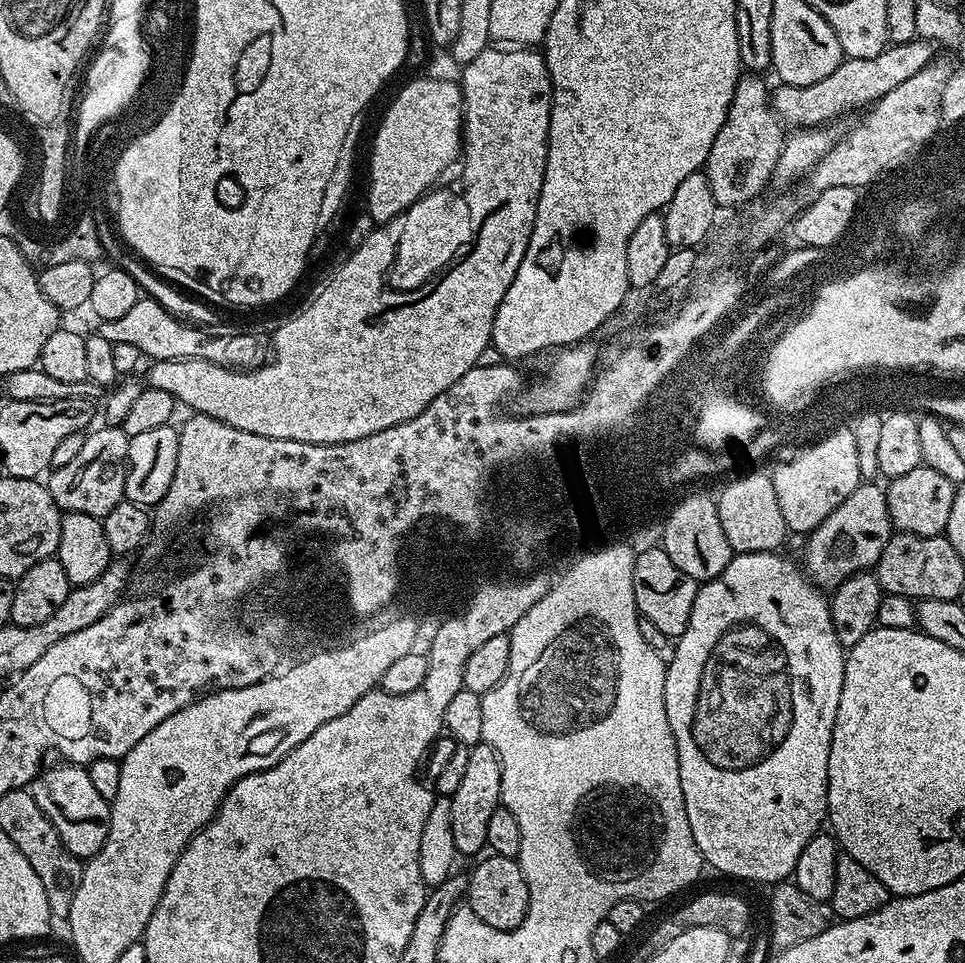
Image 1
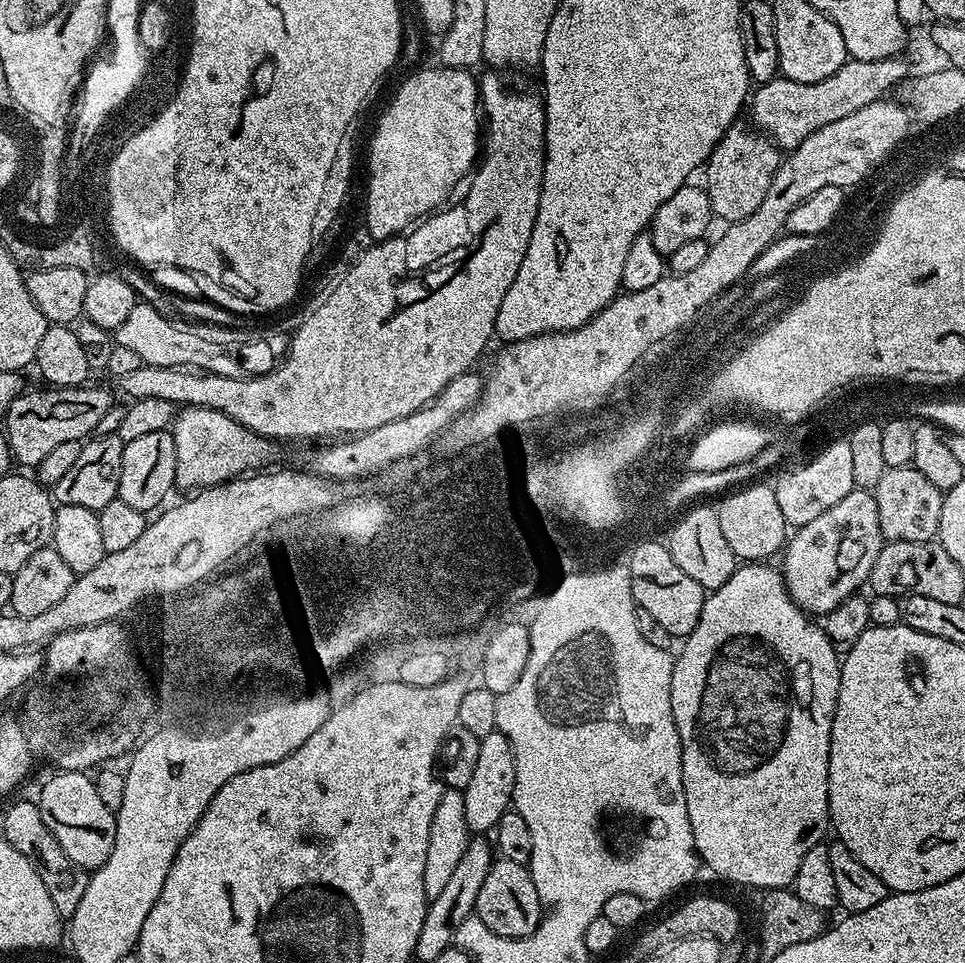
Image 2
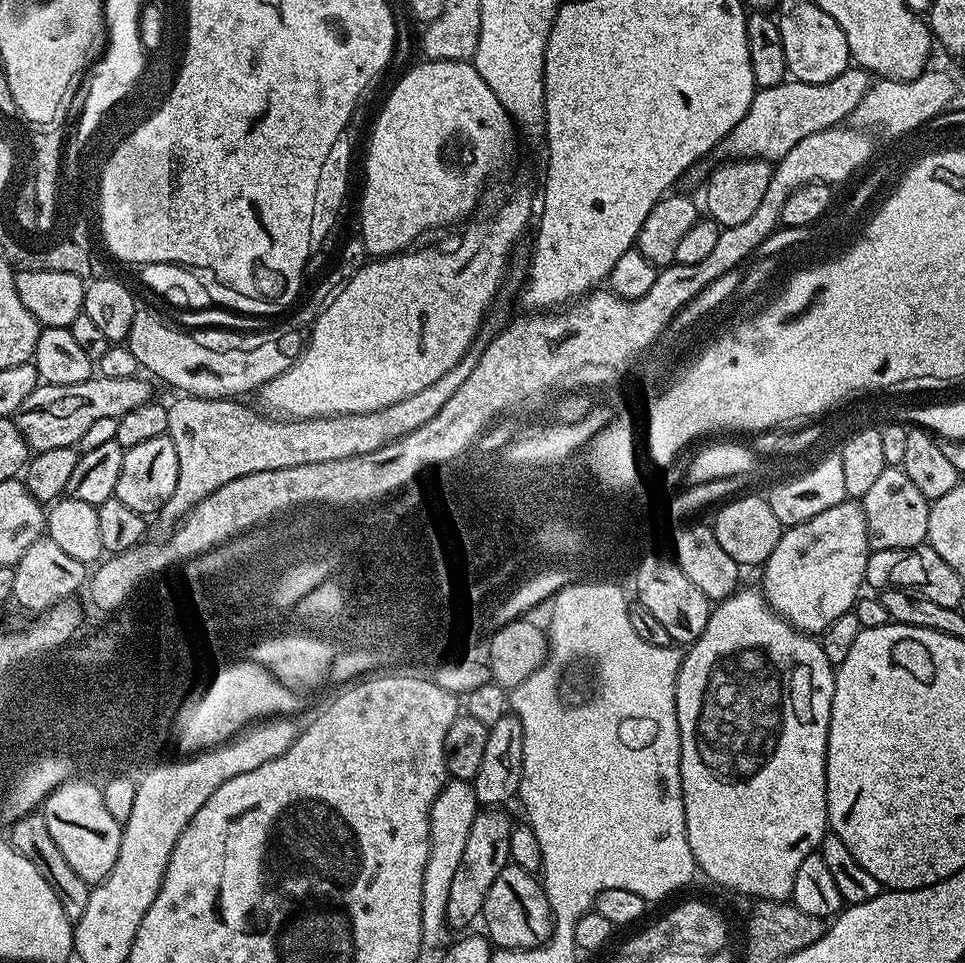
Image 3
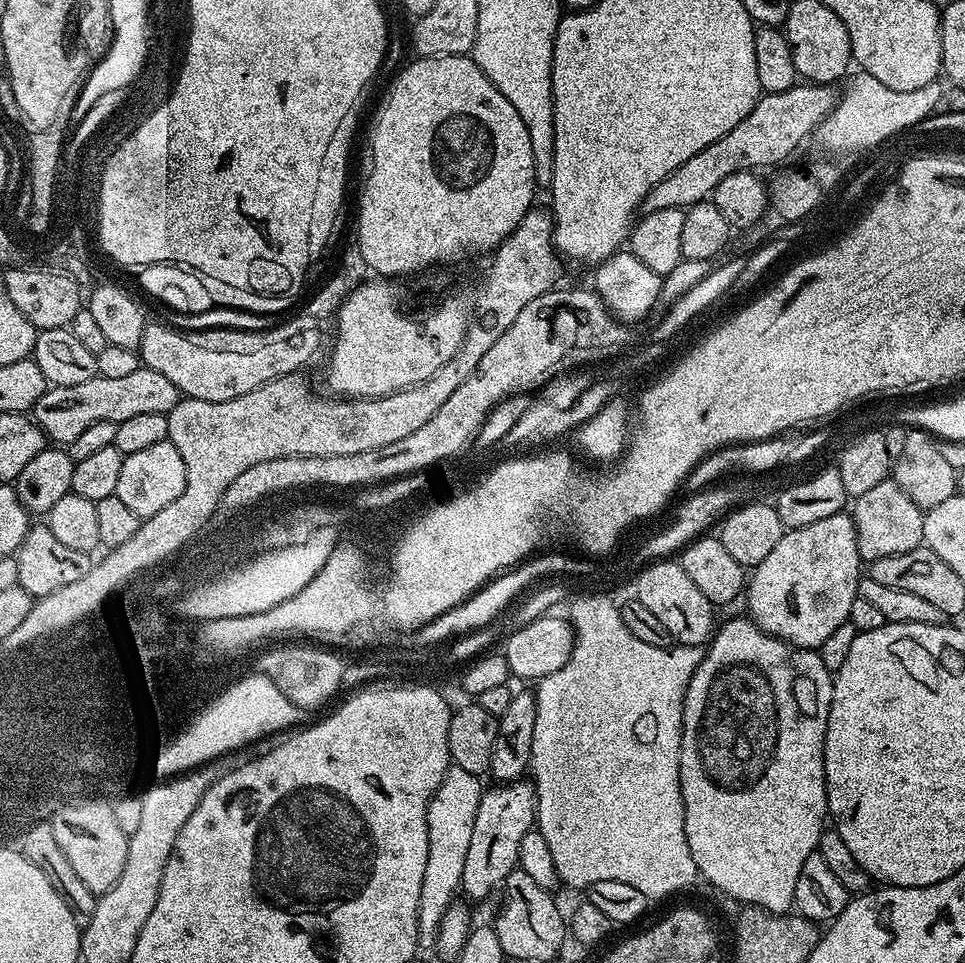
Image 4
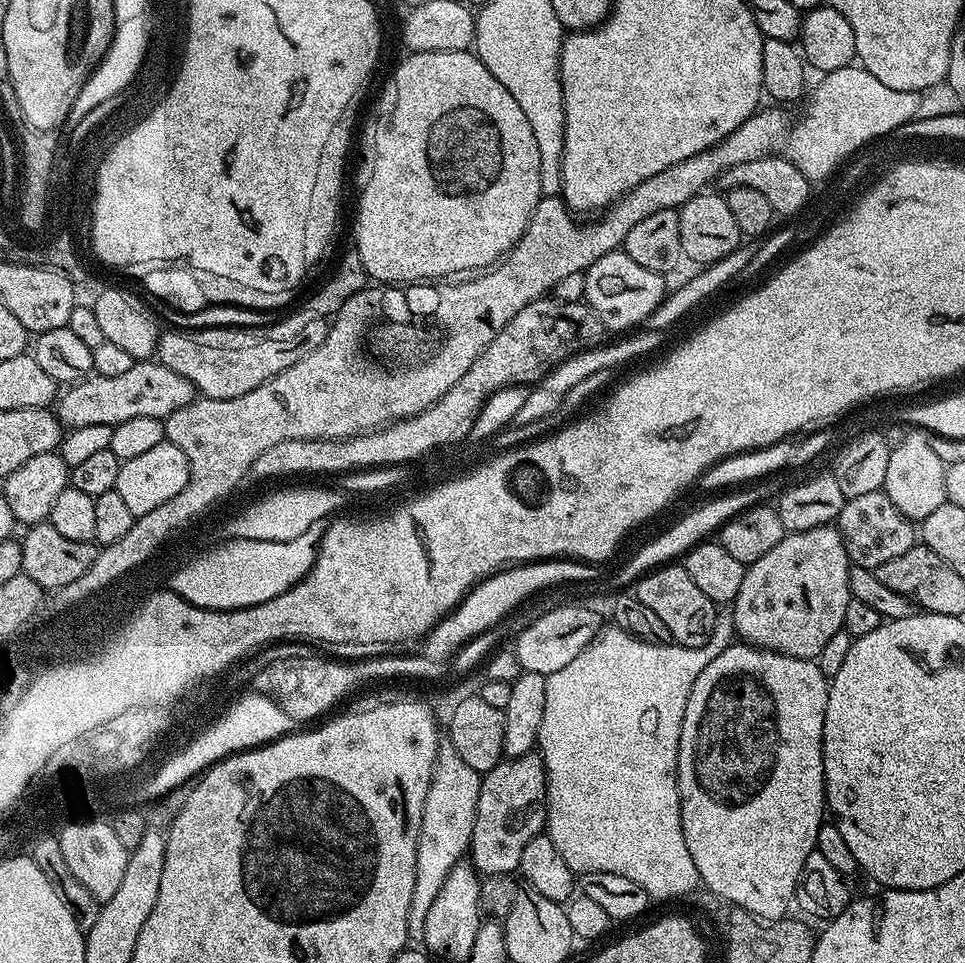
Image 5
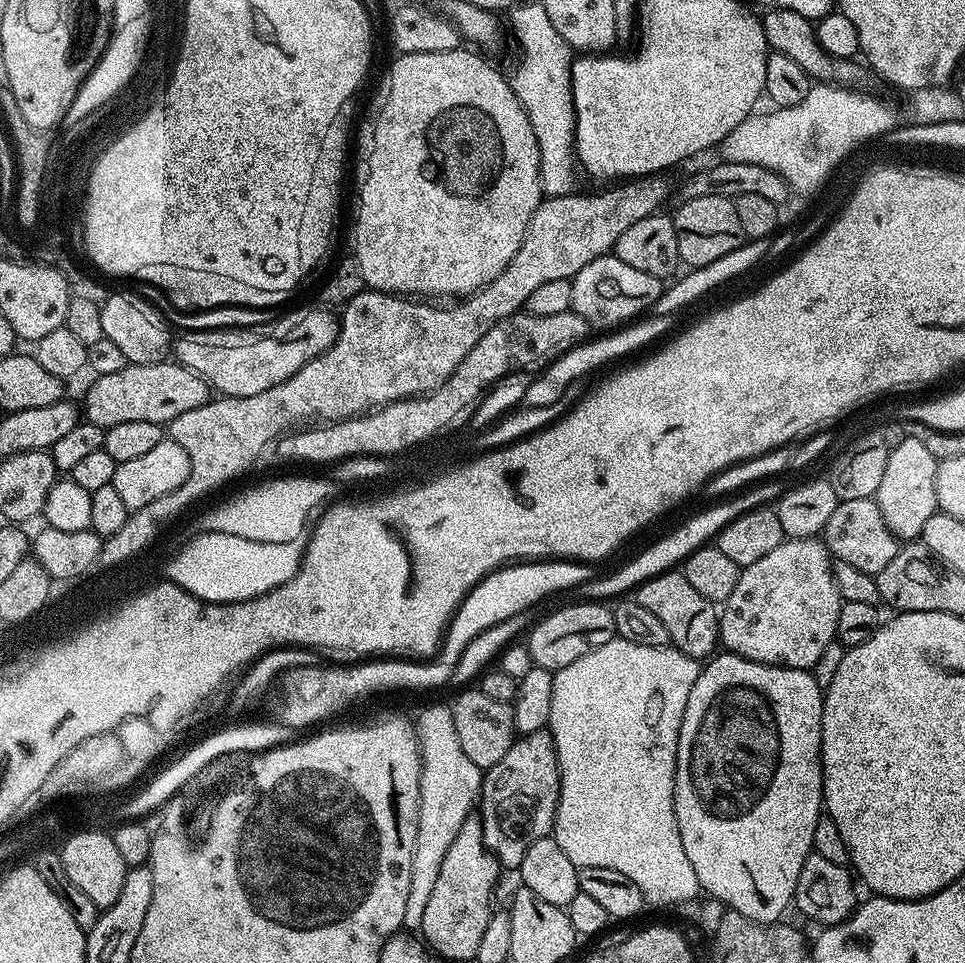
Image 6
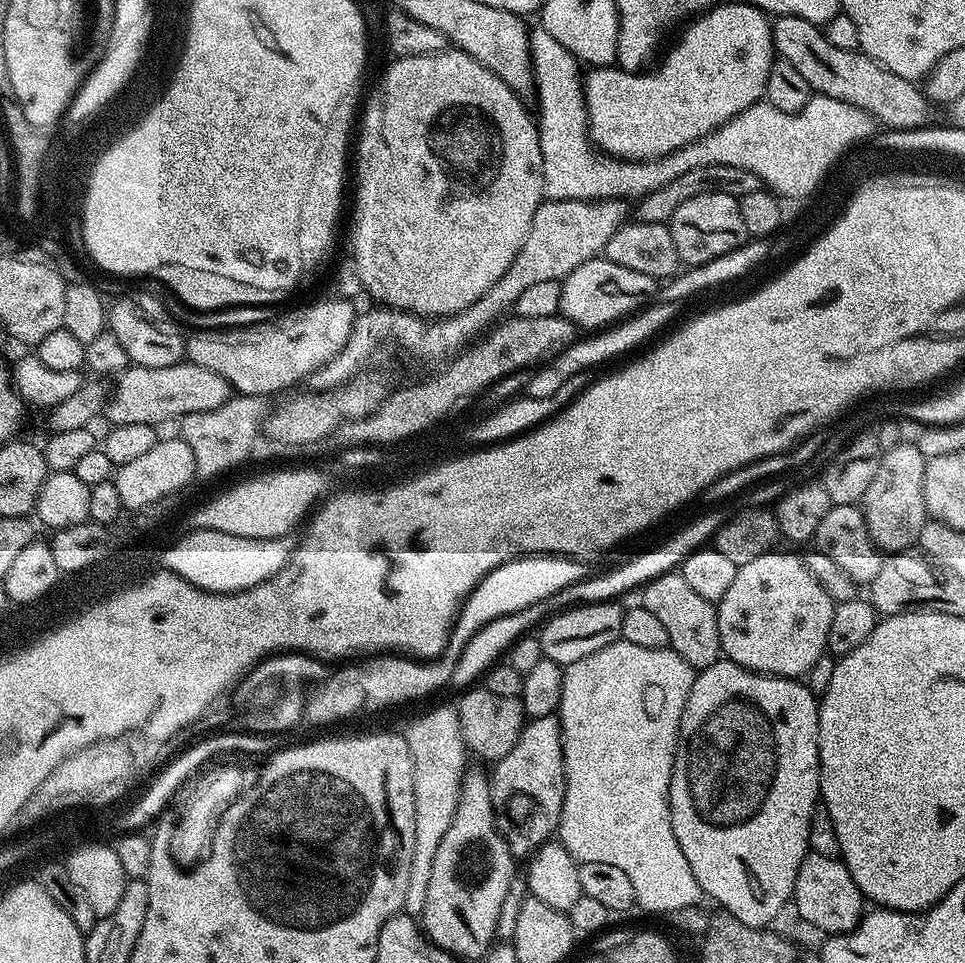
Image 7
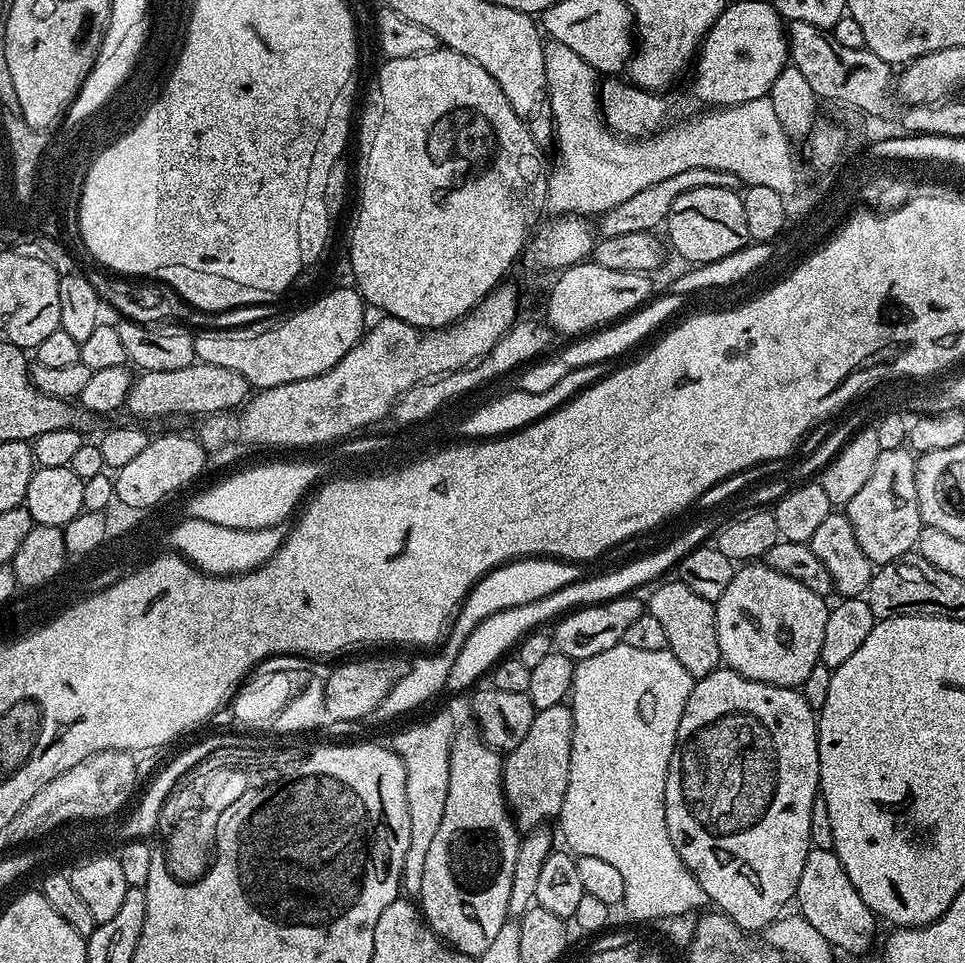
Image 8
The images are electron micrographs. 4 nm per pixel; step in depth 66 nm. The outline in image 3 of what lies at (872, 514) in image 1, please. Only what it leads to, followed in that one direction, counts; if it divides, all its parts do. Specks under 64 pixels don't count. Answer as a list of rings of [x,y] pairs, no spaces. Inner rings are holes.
[[[846,498],[838,506],[830,506],[830,510],[822,510],[822,514],[781,531],[774,554],[762,566],[762,591],[772,607],[799,632],[823,634],[830,622],[855,609],[865,587],[869,555],[863,503]]]

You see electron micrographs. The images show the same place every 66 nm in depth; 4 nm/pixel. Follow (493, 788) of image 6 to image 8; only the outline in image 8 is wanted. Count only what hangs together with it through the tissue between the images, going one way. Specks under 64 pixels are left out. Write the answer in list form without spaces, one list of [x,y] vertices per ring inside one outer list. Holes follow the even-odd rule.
[[[567,703],[539,709],[530,722],[526,738],[503,757],[504,800],[521,833],[555,821],[566,798],[566,786],[570,782],[570,750],[574,738],[574,718]]]

